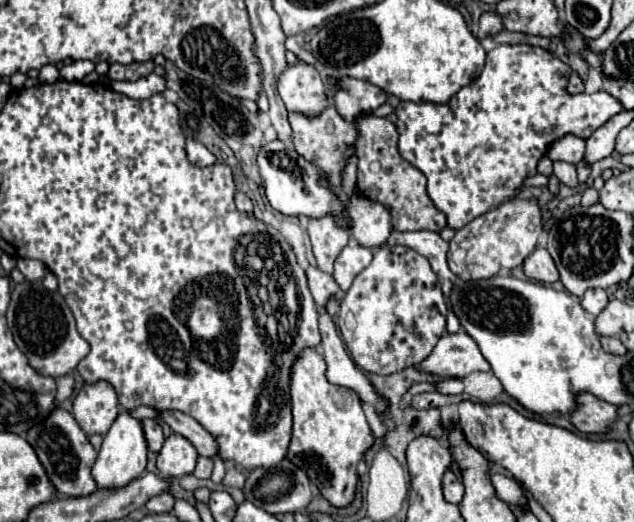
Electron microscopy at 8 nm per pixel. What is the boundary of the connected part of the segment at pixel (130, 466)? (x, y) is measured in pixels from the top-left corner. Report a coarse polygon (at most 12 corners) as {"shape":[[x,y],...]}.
{"shape":[[122,410],[104,436],[92,476],[104,488],[144,472],[142,420]]}

